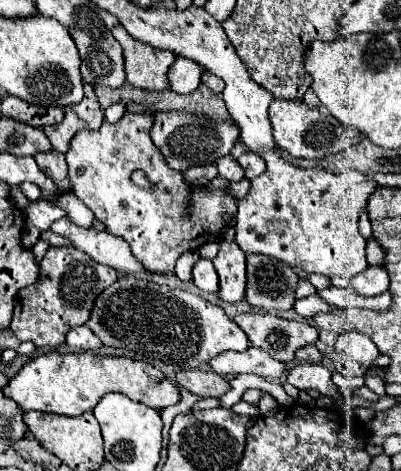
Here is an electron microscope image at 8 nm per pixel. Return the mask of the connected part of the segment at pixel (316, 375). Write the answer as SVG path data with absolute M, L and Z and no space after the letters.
M302 363L296 365L288 371L288 383L294 385L296 389L316 389L320 395L328 395L328 397L338 397L338 403L344 401L342 395L338 395L336 385L330 379L330 371L322 365L316 363Z

